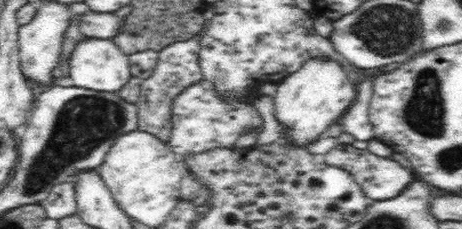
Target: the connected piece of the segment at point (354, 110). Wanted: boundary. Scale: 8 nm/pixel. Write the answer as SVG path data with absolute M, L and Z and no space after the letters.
M365 80L363 84L359 84L357 88L356 99L349 107L347 112L345 111L341 115L341 126L347 134L351 134L355 140L371 140L373 138L373 132L371 132L371 126L369 126L369 117L367 116L367 106L369 106L369 100L371 100L371 80Z

